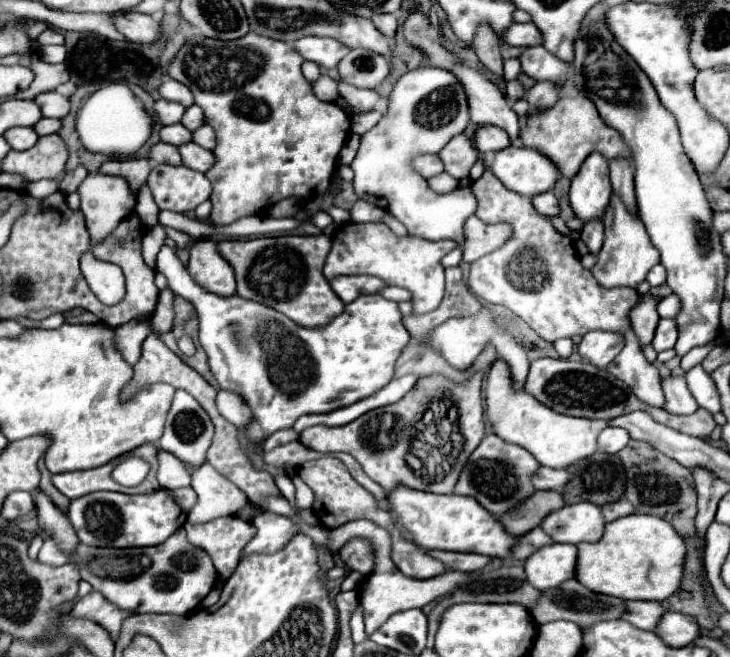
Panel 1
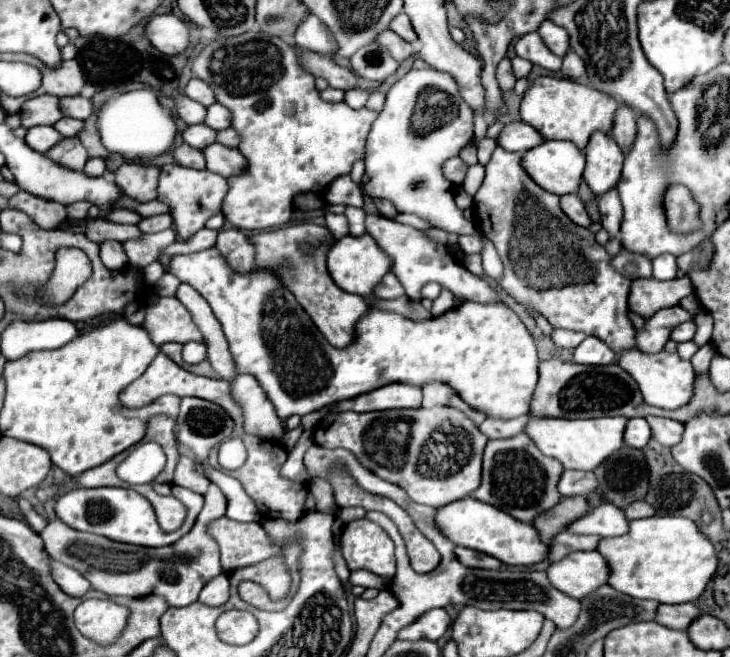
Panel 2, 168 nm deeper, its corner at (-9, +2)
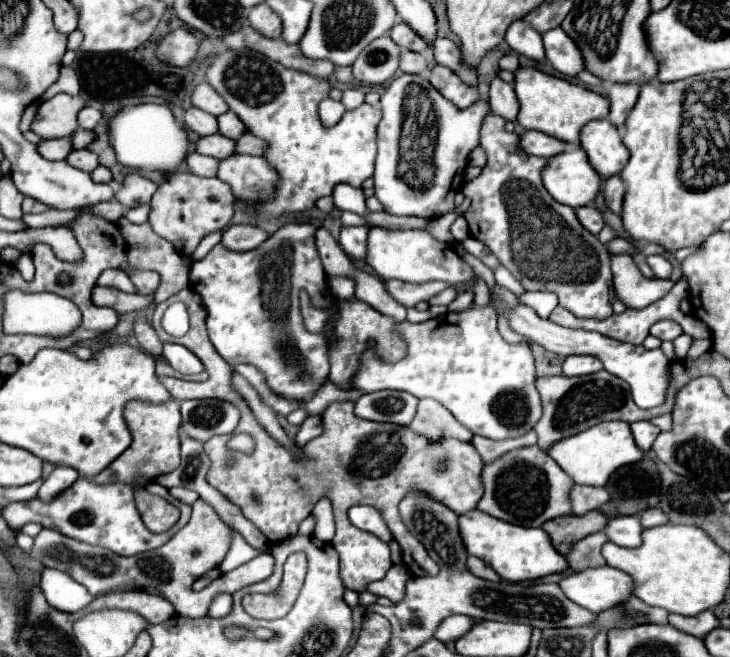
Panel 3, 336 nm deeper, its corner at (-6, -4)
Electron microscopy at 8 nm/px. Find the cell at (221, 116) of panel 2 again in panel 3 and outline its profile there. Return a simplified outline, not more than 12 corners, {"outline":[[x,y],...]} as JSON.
{"outline":[[233,111],[219,115],[219,133],[239,139],[245,125]]}

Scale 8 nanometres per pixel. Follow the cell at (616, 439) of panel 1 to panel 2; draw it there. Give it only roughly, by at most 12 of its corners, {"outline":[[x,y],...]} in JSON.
{"outline":[[630,419],[626,445],[642,449],[652,431],[646,419]]}

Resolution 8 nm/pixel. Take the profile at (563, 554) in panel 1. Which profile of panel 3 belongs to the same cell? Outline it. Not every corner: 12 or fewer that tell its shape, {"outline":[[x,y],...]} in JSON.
{"outline":[[609,565],[567,573],[559,587],[593,613],[633,595],[631,577]]}

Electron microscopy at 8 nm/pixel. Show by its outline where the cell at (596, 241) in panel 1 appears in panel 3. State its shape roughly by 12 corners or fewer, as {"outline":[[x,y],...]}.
{"outline":[[619,175],[605,179],[603,195],[611,213],[621,213],[625,185]]}

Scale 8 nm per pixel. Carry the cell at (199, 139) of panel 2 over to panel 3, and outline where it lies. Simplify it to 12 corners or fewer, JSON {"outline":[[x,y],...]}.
{"outline":[[221,133],[201,137],[195,149],[201,155],[225,159],[235,141]]}

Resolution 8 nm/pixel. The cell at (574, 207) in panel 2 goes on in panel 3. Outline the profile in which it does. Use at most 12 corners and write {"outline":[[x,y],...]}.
{"outline":[[591,205],[577,207],[579,223],[589,233],[605,227],[601,213]]}

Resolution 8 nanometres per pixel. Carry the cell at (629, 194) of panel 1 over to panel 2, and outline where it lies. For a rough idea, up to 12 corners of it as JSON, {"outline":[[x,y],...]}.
{"outline":[[620,103],[610,133],[628,153],[636,137],[636,113]]}

